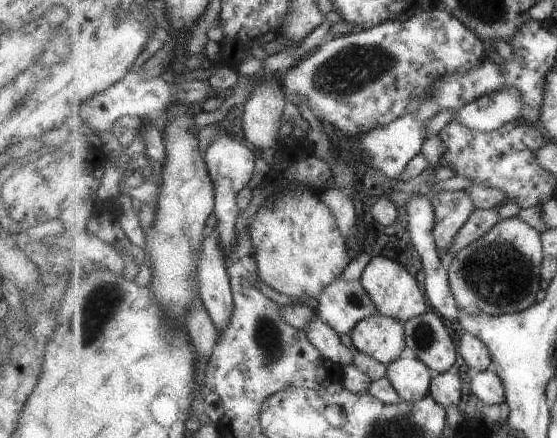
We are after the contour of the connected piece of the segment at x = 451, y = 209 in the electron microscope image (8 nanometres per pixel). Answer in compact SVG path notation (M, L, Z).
M440 191L429 198L436 210L435 236L439 254L447 254L455 242L458 232L474 213L473 200L461 191Z

